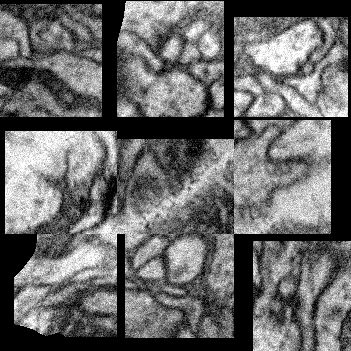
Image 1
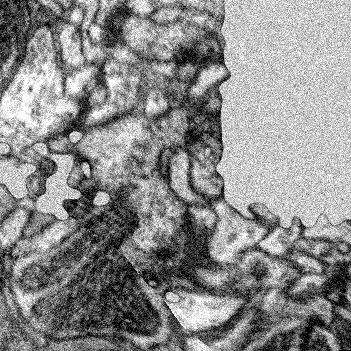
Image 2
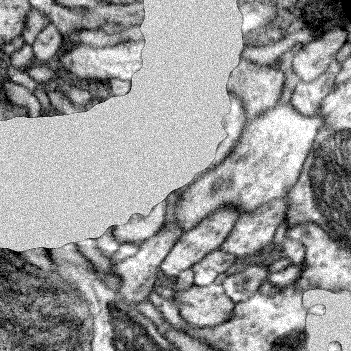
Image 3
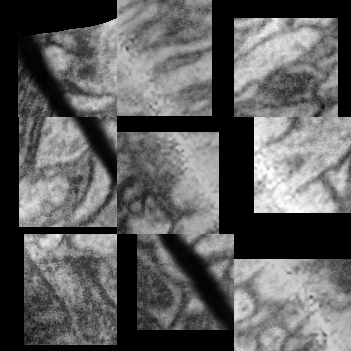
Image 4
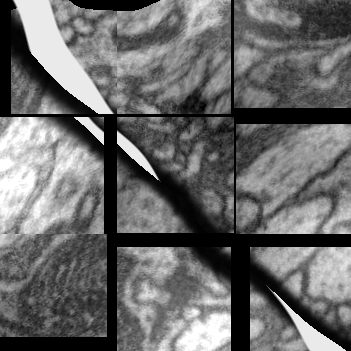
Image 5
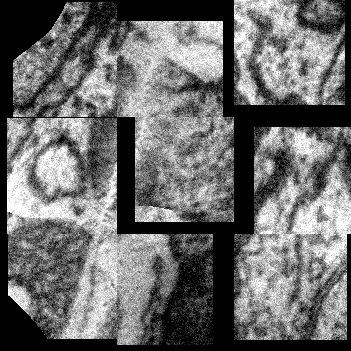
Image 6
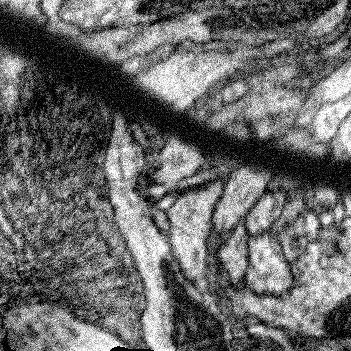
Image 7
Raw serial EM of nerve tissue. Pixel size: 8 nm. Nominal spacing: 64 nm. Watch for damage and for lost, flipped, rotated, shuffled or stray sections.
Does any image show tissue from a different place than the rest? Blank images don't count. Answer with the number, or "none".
6

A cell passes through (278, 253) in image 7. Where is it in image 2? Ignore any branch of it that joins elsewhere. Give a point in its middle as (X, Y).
(190, 309)

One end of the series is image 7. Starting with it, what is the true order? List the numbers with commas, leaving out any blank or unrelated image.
7, 3, 4, 1, 5, 2

